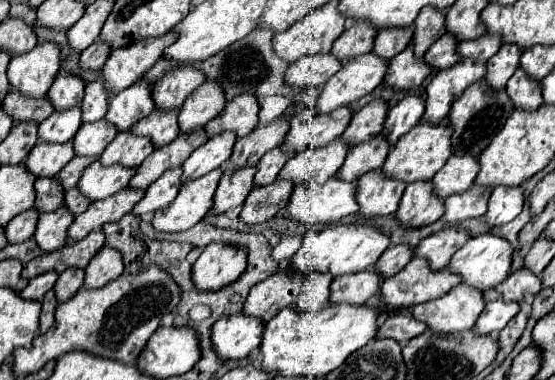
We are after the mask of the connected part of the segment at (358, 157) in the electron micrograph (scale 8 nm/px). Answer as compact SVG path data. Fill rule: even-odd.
M377 135L367 143L355 145L349 149L345 163L337 171L337 177L343 181L357 181L361 175L381 169L387 159L387 153L389 143L385 143L383 135Z

